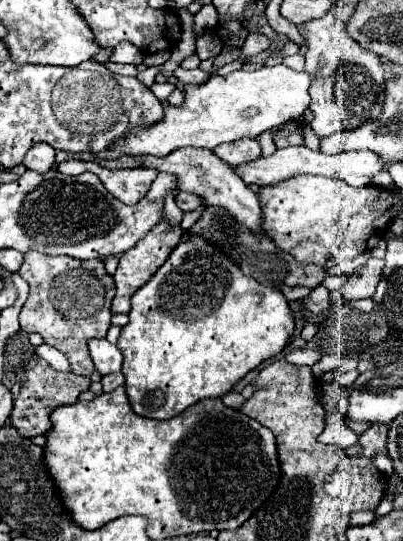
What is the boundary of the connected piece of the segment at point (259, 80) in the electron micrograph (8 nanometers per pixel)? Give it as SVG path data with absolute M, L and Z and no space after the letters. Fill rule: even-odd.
M285 64L263 66L259 70L237 70L227 76L211 76L205 84L185 86L185 102L181 106L167 106L165 118L151 128L139 128L131 136L125 136L109 152L97 154L99 158L119 158L121 154L151 154L167 156L169 152L195 146L213 148L223 142L235 142L241 138L257 138L265 130L281 126L289 120L297 120L309 108L309 86L317 76L311 72L297 72ZM249 108L257 108L255 116L247 116Z

